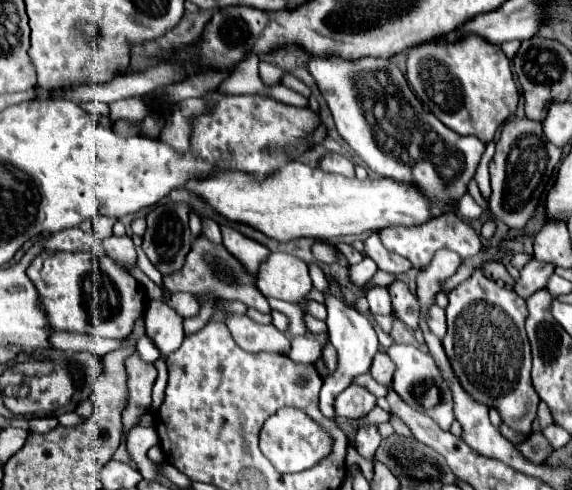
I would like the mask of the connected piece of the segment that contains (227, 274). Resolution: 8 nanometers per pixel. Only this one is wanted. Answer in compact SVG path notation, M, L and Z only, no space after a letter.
M204 235L194 241L192 251L188 253L182 271L164 277L164 285L170 291L188 291L188 293L194 293L194 295L202 293L202 291L210 291L210 293L218 295L224 301L240 299L240 301L244 301L252 309L258 309L262 313L270 313L268 301L256 289L256 279L250 277L244 271L244 267L224 249L224 245L212 245Z

